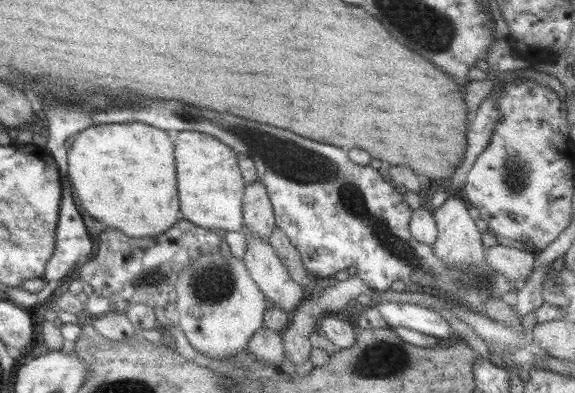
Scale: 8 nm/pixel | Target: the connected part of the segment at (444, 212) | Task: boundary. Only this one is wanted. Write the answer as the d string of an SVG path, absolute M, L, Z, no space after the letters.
M450 196L435 210L431 210L437 236L432 243L433 254L450 267L467 267L485 261L485 248L481 242L481 232L476 228L474 219L468 216L468 204L458 197Z

